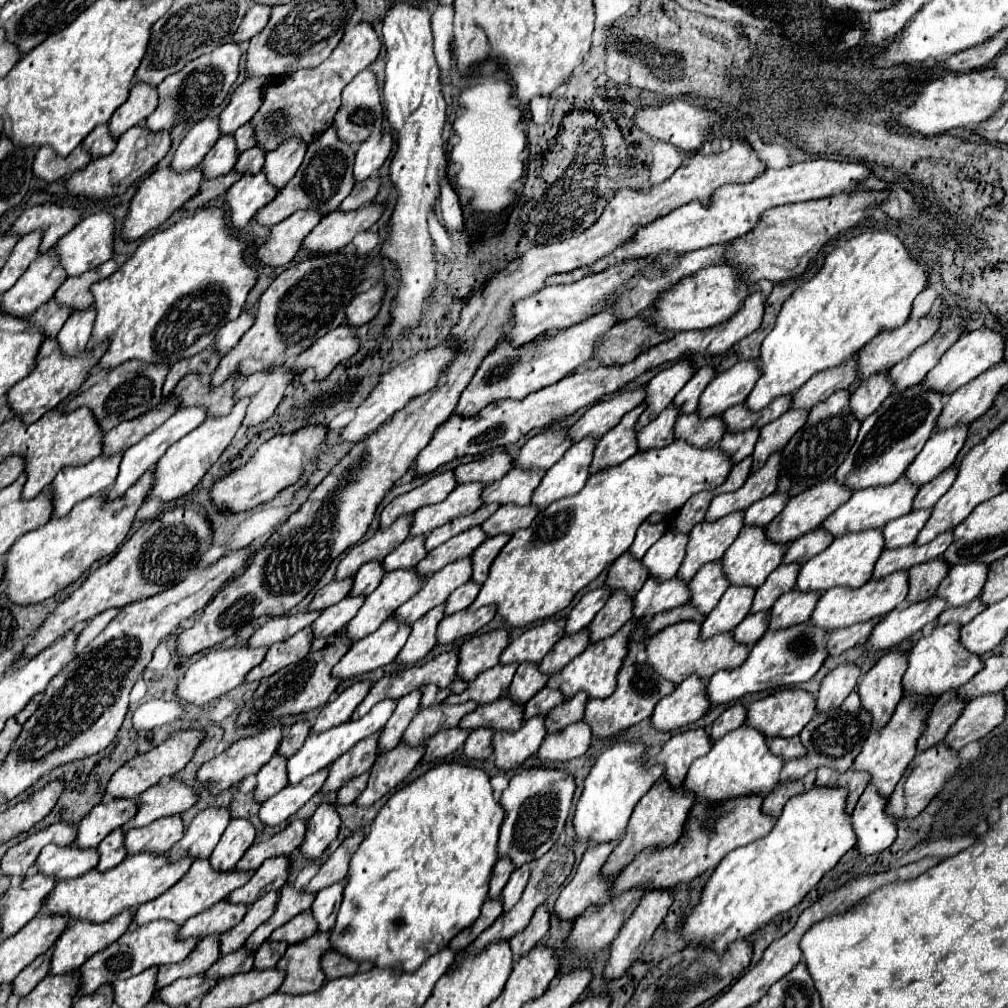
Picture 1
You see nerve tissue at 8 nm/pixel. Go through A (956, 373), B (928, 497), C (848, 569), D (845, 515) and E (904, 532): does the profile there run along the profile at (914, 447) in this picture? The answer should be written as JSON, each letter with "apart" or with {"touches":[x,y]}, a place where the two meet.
{"A":{"touches":[932,389]},"B":"apart","C":"apart","D":{"touches":[880,485]},"E":"apart"}

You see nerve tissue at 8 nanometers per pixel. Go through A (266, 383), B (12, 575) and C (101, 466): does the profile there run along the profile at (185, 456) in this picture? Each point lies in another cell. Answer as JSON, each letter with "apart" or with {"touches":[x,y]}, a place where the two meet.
{"A":{"touches":[247,406]},"B":{"touches":[153,483]},"C":"apart"}

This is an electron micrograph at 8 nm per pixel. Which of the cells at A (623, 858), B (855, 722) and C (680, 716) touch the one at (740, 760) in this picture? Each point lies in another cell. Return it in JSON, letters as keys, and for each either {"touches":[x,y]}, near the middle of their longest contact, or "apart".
{"A":{"touches":[689,792]},"B":{"touches":[781,770]},"C":"apart"}

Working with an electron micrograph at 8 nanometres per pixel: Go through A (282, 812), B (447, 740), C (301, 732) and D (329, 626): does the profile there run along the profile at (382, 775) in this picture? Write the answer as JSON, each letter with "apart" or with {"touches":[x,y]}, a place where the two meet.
{"A":"apart","B":{"touches":[424,751]},"C":"apart","D":"apart"}

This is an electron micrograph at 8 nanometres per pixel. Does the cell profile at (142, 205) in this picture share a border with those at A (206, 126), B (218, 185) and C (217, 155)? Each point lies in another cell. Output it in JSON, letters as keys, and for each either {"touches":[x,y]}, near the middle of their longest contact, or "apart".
{"A":{"touches":[183,170]},"B":{"touches":[193,194]},"C":{"touches":[202,171]}}

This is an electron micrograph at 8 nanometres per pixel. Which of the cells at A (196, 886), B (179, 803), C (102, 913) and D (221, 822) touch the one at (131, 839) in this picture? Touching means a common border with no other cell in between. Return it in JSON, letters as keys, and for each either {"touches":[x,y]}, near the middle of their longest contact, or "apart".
{"A":"apart","B":{"touches":[152,821]},"C":{"touches":[148,851]},"D":{"touches":[178,840]}}

